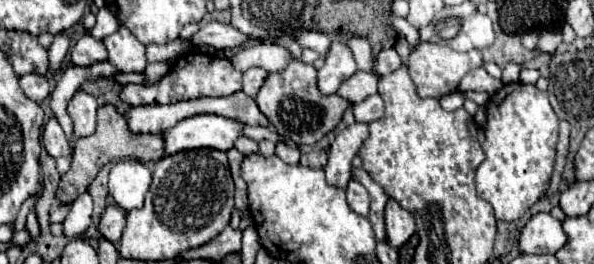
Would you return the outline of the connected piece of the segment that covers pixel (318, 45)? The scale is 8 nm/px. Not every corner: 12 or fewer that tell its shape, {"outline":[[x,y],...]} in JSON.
{"outline":[[295,32],[305,48],[313,48],[325,56],[331,46],[331,38],[321,32]]}

